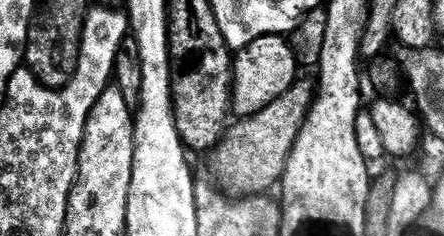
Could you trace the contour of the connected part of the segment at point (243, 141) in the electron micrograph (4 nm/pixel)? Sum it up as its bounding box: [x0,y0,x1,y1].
[211,79,314,195]

